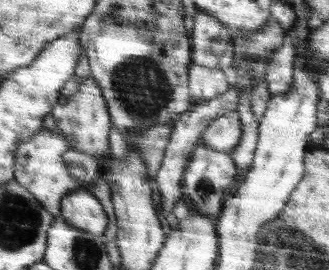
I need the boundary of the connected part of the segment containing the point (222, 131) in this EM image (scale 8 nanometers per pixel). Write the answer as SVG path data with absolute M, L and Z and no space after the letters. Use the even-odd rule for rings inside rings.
M229 111L213 119L212 123L205 128L200 141L205 147L230 153L240 145L243 135L240 114L237 111Z

